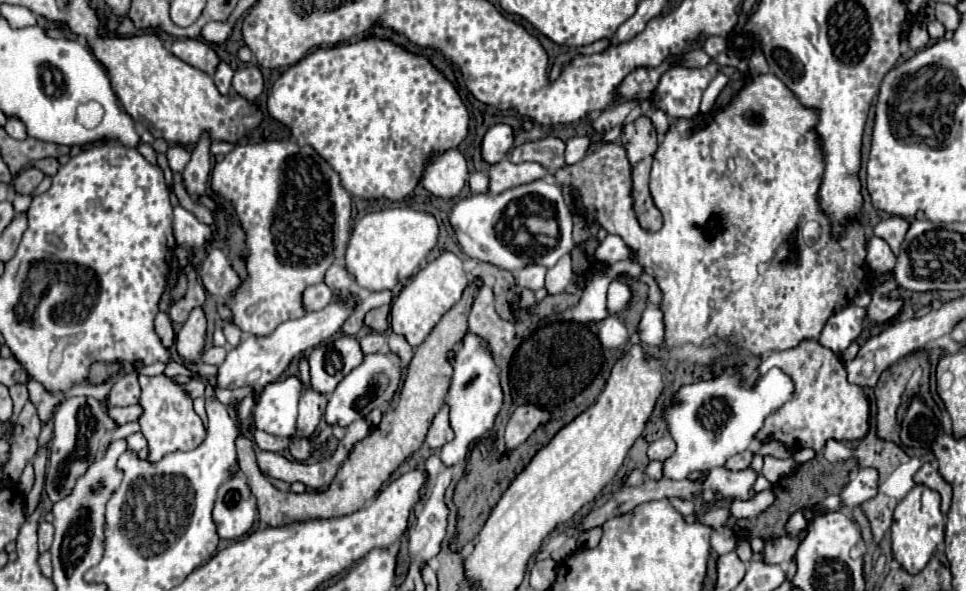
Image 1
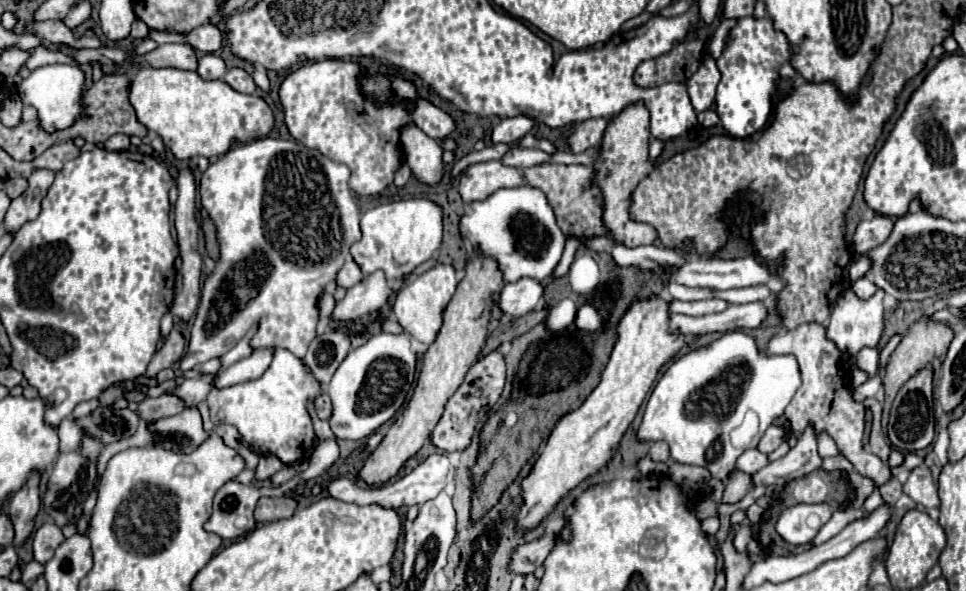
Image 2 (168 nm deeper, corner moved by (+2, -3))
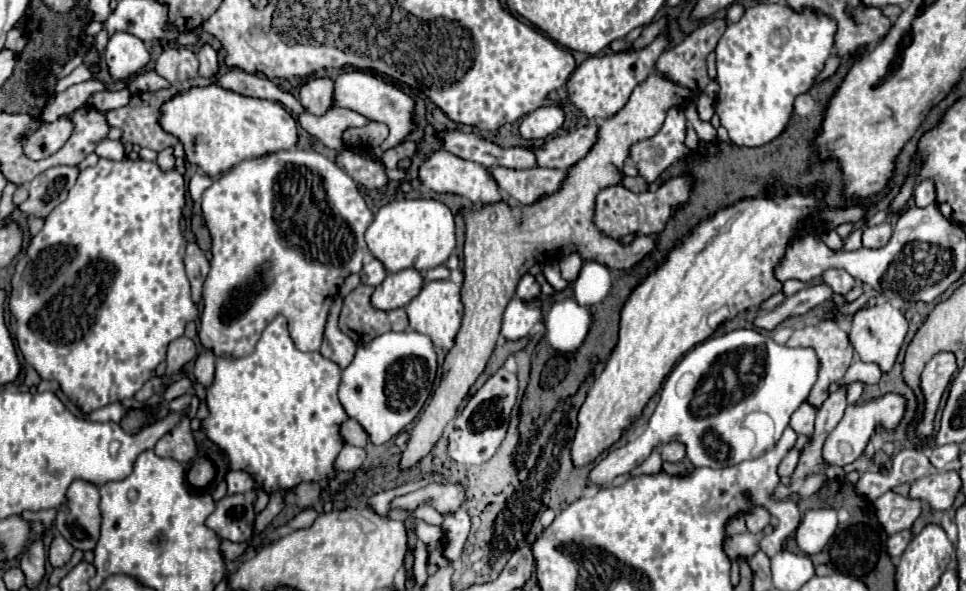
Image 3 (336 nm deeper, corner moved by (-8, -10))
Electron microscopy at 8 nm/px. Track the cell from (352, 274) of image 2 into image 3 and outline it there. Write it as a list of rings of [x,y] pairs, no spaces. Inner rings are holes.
[[[370,257],[366,263],[364,263],[364,267],[362,267],[362,283],[368,283],[368,285],[380,285],[384,279],[386,279],[386,275],[388,275],[388,271],[384,269],[384,265],[378,261],[378,259],[374,259],[374,257]]]

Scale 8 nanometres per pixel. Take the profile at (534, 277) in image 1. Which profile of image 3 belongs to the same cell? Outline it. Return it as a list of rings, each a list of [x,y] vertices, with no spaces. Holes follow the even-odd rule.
[[[514,297],[506,311],[504,311],[504,319],[502,319],[502,337],[506,341],[516,341],[522,339],[530,333],[530,329],[542,319],[540,315],[540,303],[532,301],[532,303],[524,303],[522,299]]]

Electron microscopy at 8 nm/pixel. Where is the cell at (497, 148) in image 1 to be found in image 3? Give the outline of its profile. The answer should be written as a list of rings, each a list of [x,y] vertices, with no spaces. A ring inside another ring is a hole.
[[[542,105],[520,123],[520,135],[526,141],[540,141],[550,137],[556,129],[562,127],[566,119],[566,109],[562,105]]]

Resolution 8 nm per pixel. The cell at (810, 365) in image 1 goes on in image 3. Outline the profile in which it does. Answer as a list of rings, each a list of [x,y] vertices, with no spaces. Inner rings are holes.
[[[820,321],[818,325],[808,325],[808,327],[802,327],[798,331],[794,331],[794,335],[788,339],[786,343],[788,347],[812,347],[820,359],[820,375],[818,375],[818,381],[808,397],[808,401],[816,407],[820,407],[820,403],[824,403],[824,399],[828,397],[828,387],[830,383],[838,381],[844,377],[846,369],[850,367],[850,363],[854,361],[854,347],[848,339],[848,335],[836,325],[836,321]]]

